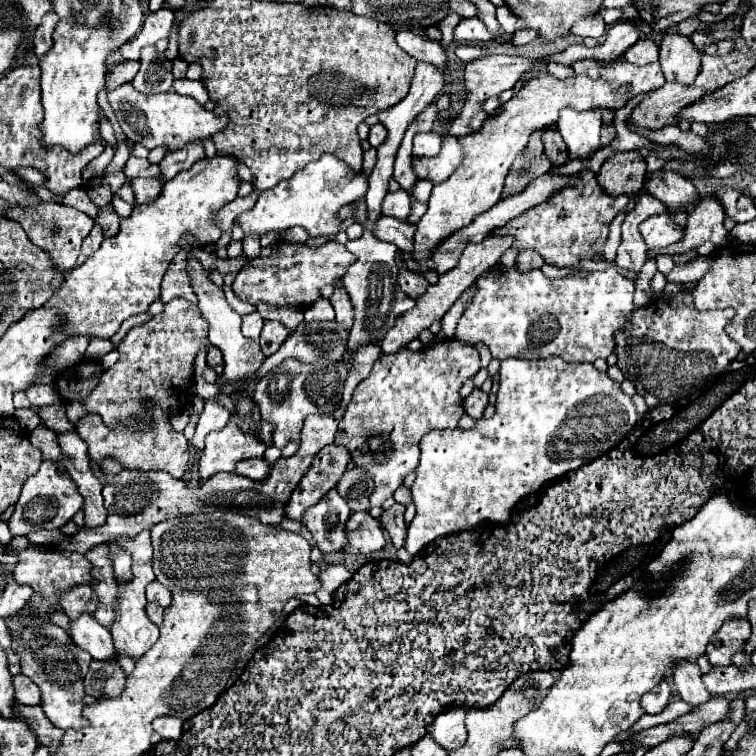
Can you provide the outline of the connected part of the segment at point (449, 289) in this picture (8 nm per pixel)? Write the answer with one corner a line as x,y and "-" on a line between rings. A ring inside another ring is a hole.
487,236
485,240
481,240
481,242
473,244
473,246
467,246
467,248
463,250
463,256
461,256
459,264
457,264
453,270
449,270
449,272
445,272
443,276
439,276
439,282
437,282
435,286
429,286
427,292
425,292
421,298
417,298
415,308
413,308
411,312
401,314
401,316
397,318
395,326
393,326
391,330
387,330
385,338
379,342
381,348
383,348
383,352
387,352
387,354
389,354
389,352
397,352
399,346
409,344
413,338
419,336
419,332
421,332
423,328
429,328
435,320
439,320
439,318
449,310
449,306
461,296
461,292
467,290
489,266
493,266
493,264
501,258
501,254
503,254
507,248
511,248
511,244
513,244
511,238
493,238
493,236

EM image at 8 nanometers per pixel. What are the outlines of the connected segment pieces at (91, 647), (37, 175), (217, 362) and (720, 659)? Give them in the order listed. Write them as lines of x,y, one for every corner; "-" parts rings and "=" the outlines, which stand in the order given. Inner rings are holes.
81,616
77,620
71,620
71,638
81,650
89,652
95,660
107,662
115,660
117,656
109,630
103,628
93,616
=
15,168
13,170
21,180
25,180
29,186
45,186
45,174
35,168
=
209,346
207,366
211,366
211,368
217,372
217,376
223,374
223,354
221,354
221,350
217,350
215,346
=
747,620
741,622
725,622
725,626
721,626
721,634
717,636
719,646
709,646
707,650
707,658
709,664
713,668
719,666
731,666
731,658
737,652
745,652
745,642
751,636
751,624

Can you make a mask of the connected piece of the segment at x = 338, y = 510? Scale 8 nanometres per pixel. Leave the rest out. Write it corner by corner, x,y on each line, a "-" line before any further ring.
329,490
319,504
305,510
301,522
311,530
323,554
335,554
347,546
345,522
349,516
351,510
345,498
341,498
337,490

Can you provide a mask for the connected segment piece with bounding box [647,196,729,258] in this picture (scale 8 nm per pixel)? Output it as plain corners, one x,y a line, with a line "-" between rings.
705,196
701,202
687,214
687,226
685,234
679,242
667,248
651,248
647,251
648,258
654,258
661,254
685,254
691,250
697,250
703,242
713,242
717,246
723,246
729,238
727,230
723,228
725,212
721,210
721,204

